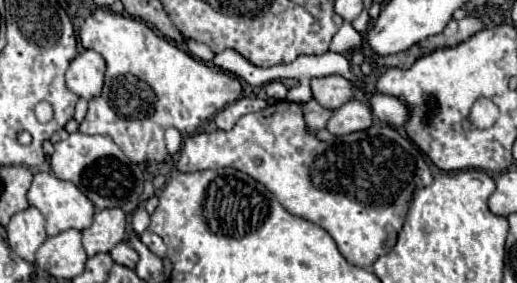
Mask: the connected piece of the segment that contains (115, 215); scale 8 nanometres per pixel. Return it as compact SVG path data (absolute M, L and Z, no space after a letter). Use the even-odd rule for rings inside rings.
M102 209L96 211L92 227L82 231L82 245L88 257L98 253L108 253L114 245L124 241L126 235L126 215L122 209Z

